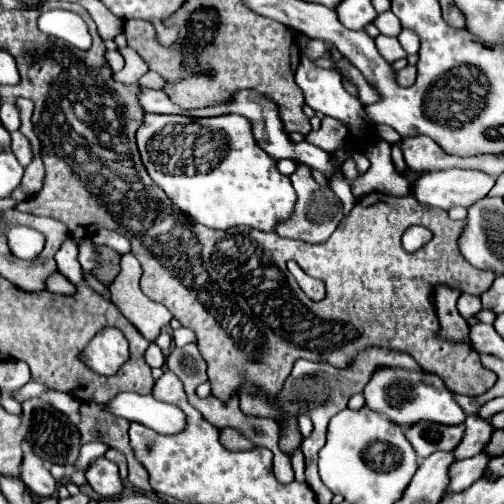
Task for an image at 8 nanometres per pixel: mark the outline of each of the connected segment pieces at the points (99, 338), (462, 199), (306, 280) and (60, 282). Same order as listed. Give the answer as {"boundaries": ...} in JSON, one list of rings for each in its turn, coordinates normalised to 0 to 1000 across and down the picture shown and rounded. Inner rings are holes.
{"boundaries":[[[[208,649],[161,696],[157,712],[196,744],[228,744],[256,712],[256,677],[248,673],[244,657]]],[[[879,335],[835,343],[819,363],[819,387],[835,407],[887,419],[907,407],[935,411],[978,367],[982,355],[946,335]]],[[[573,530],[573,538],[577,538],[577,546],[589,554],[593,569],[601,573],[601,581],[605,581],[613,593],[621,593],[621,589],[645,589],[645,562],[641,562],[637,554],[621,554],[621,550],[613,550],[601,534],[589,538],[589,530]]],[[[101,542],[101,546],[89,554],[89,569],[93,569],[93,577],[101,577],[101,581],[129,581],[129,585],[149,573],[121,542]]]]}

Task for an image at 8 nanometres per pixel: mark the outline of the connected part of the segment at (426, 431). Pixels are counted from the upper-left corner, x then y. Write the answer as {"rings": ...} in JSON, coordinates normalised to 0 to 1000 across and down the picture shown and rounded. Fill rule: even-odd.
{"rings":[[[831,839],[831,847],[808,847],[804,863],[827,895],[831,911],[851,907],[863,895],[899,895],[915,867],[923,843],[903,847],[875,847],[867,839]]]}

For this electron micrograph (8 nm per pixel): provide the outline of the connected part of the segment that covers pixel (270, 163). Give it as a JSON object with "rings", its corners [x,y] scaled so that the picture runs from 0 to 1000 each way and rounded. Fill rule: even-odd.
{"rings":[[[288,224],[268,276],[296,351],[308,355],[343,407],[415,454],[450,458],[454,450],[486,446],[514,458],[542,458],[546,442],[569,435],[581,419],[585,379],[573,351],[558,347],[546,331],[546,315],[510,292],[498,268],[498,248],[478,228],[379,236],[367,228]]]}

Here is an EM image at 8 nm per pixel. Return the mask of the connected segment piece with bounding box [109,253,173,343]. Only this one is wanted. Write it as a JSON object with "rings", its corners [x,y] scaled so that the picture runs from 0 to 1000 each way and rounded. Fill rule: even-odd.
{"rings":[[[252,502],[240,508],[238,522],[240,538],[216,565],[218,595],[252,637],[260,637],[288,673],[304,681],[343,627],[325,605],[300,597],[280,577],[282,532],[270,510]]]}

